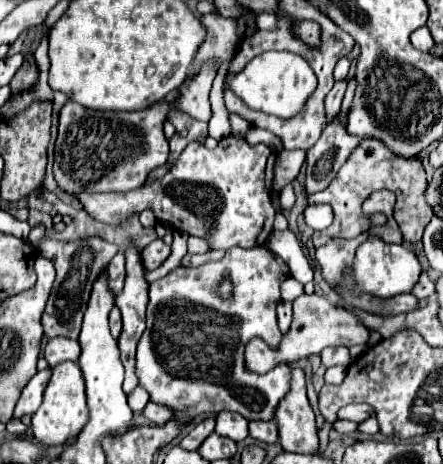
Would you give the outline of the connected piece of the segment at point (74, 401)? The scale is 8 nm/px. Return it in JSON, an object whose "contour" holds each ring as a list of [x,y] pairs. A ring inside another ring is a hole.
{"contour":[[[67,361],[67,363],[53,367],[53,375],[45,389],[43,403],[31,421],[35,439],[43,447],[65,445],[69,439],[79,435],[79,431],[87,423],[87,417],[89,417],[89,413],[87,413],[87,401],[85,401],[85,385],[83,385],[83,375],[81,375],[79,365],[73,361]]]}

